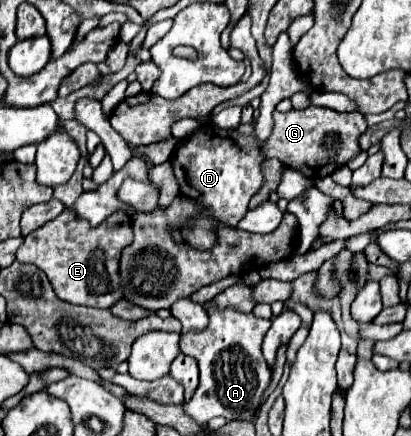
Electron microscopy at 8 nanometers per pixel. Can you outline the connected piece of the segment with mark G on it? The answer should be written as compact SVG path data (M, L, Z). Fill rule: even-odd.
M308 106L304 110L290 110L290 112L274 112L274 130L270 140L266 142L266 156L278 158L284 166L302 172L306 178L324 178L330 176L336 168L344 166L354 154L360 152L358 136L366 130L366 118L360 112L340 114L330 108ZM326 136L338 136L338 148L326 148Z

